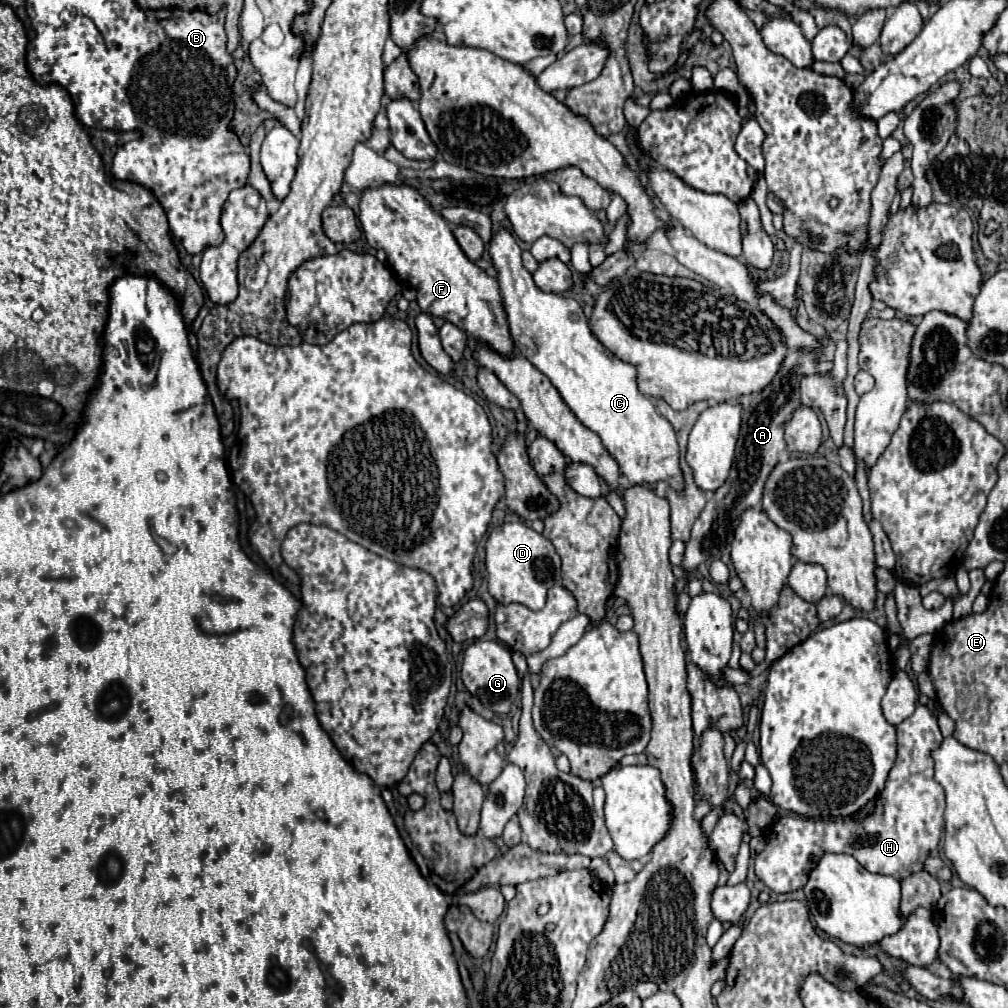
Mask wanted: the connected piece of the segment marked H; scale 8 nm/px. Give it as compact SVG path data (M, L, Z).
M916 705L916 711L898 727L898 757L888 775L886 789L862 821L852 819L806 819L798 815L780 817L766 833L768 845L756 857L756 875L776 893L802 889L812 867L810 855L850 853L872 873L890 875L898 881L924 869L924 861L938 847L944 829L944 793L934 781L932 751L942 743L936 715L928 705Z

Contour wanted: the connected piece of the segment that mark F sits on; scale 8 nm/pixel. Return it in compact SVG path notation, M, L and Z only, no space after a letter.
M408 185L366 189L360 199L358 219L368 243L374 249L384 249L398 279L416 289L418 305L424 313L444 317L504 357L514 353L516 347L510 337L498 281L464 255L450 225L416 189Z

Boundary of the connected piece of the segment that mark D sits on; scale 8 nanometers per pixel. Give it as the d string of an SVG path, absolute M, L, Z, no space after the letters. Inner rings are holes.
M502 523L490 531L486 541L486 571L488 571L488 591L498 603L522 603L534 611L542 609L546 603L546 593L552 585L560 583L560 557L554 551L554 545L534 529L524 523Z

